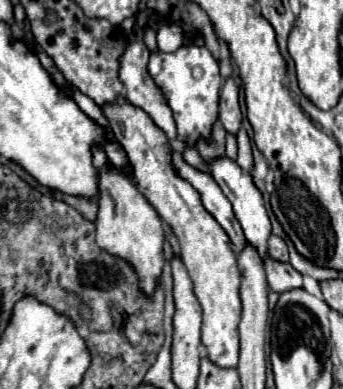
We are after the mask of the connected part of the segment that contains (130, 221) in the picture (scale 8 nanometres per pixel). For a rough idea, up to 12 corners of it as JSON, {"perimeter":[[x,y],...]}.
{"perimeter":[[101,148],[97,246],[129,262],[153,296],[163,222]]}

